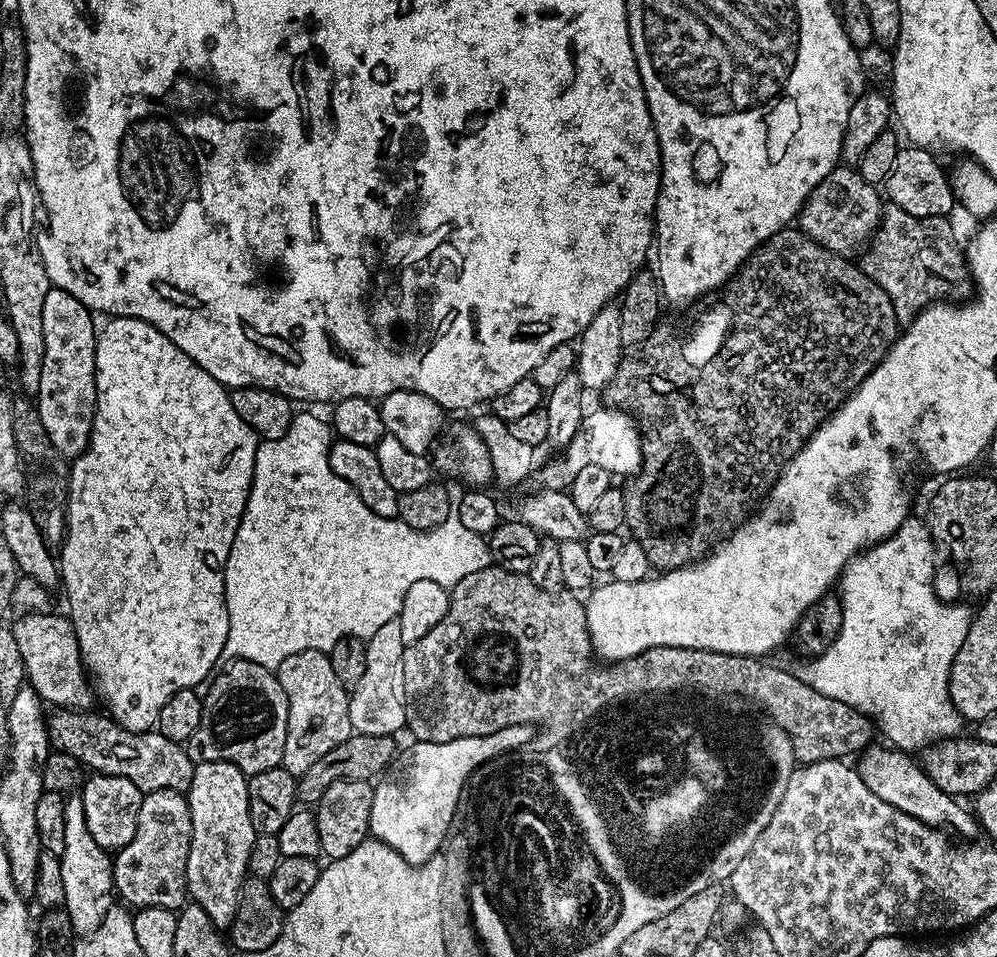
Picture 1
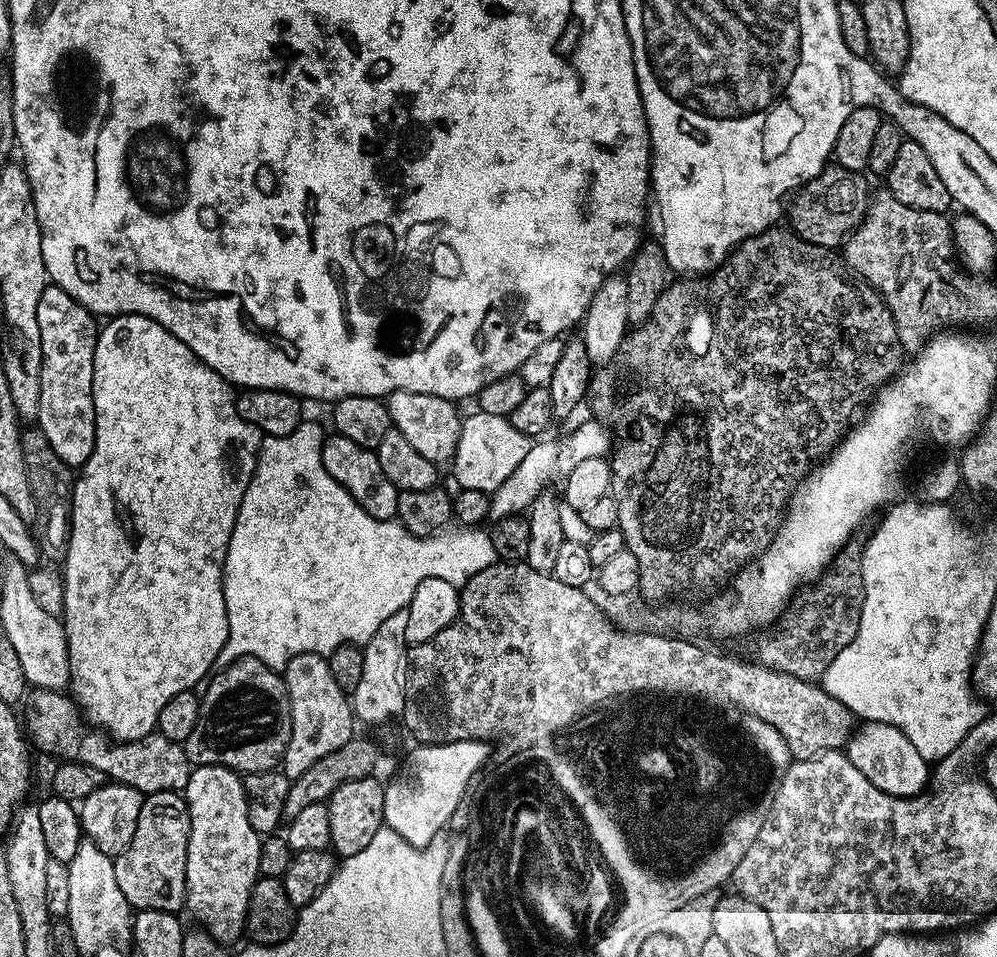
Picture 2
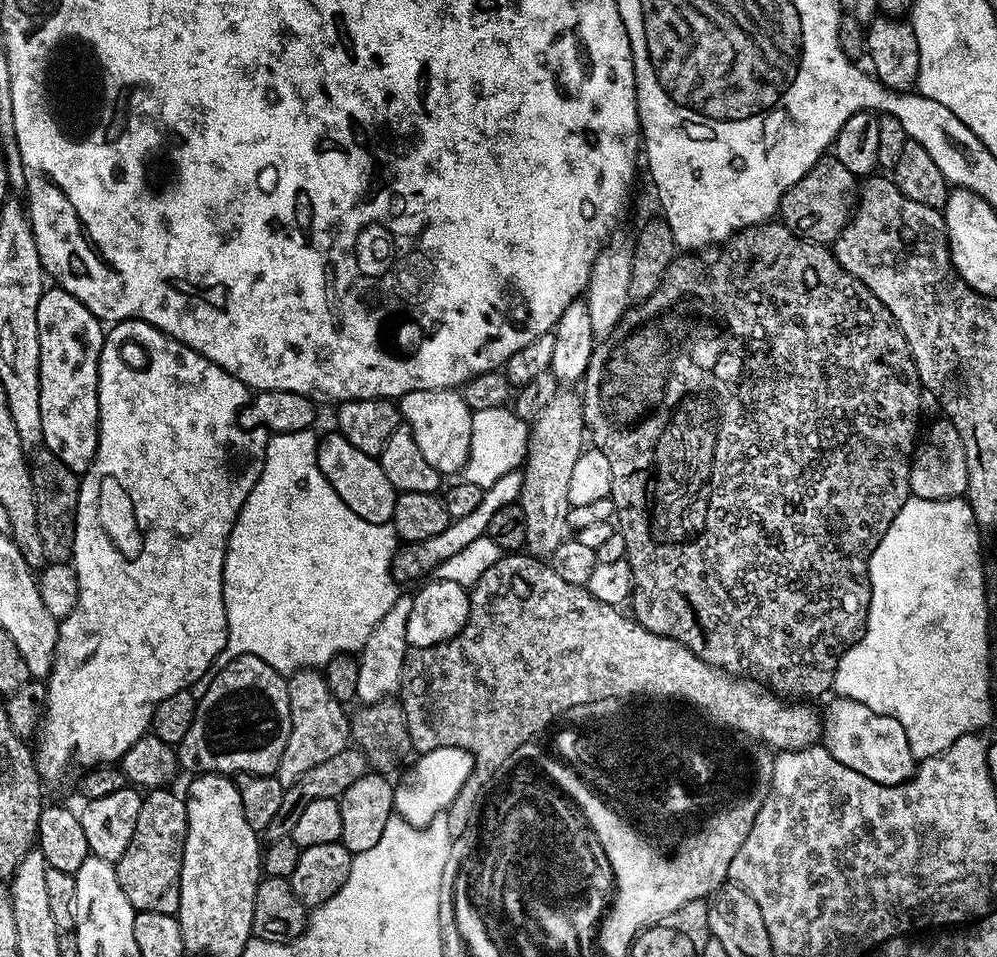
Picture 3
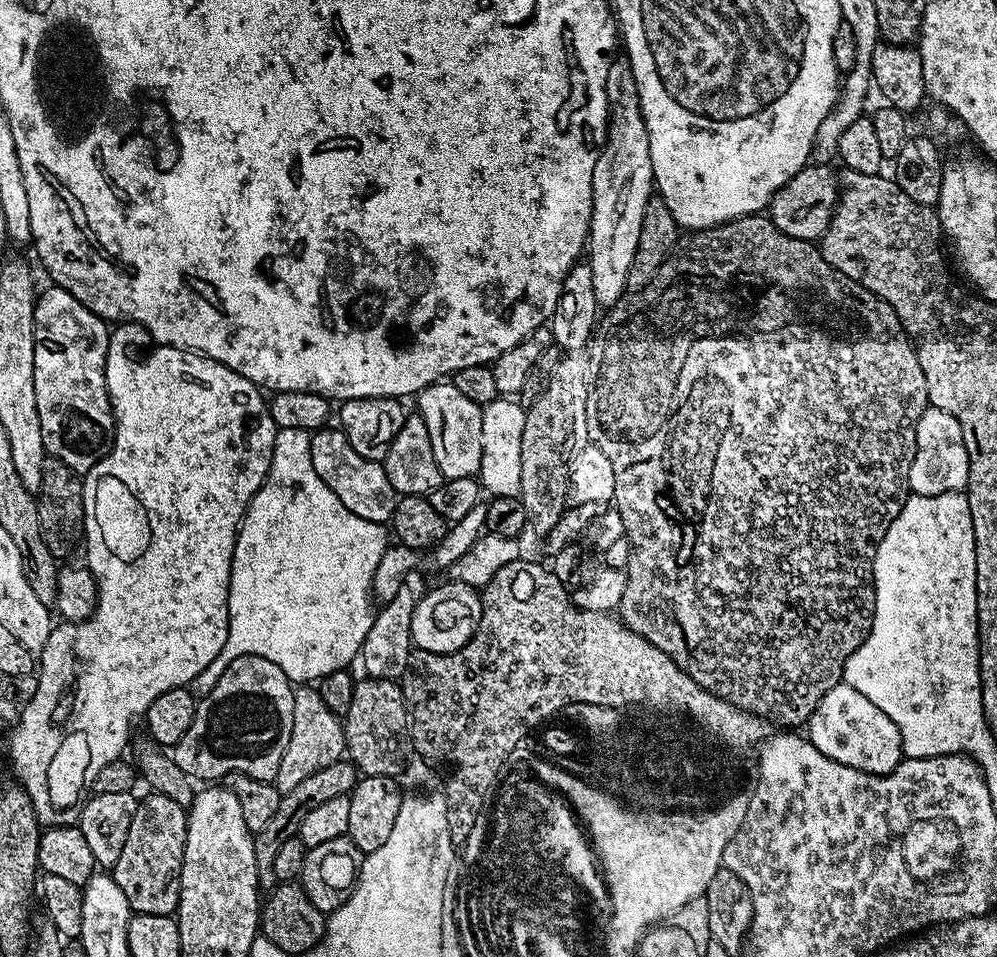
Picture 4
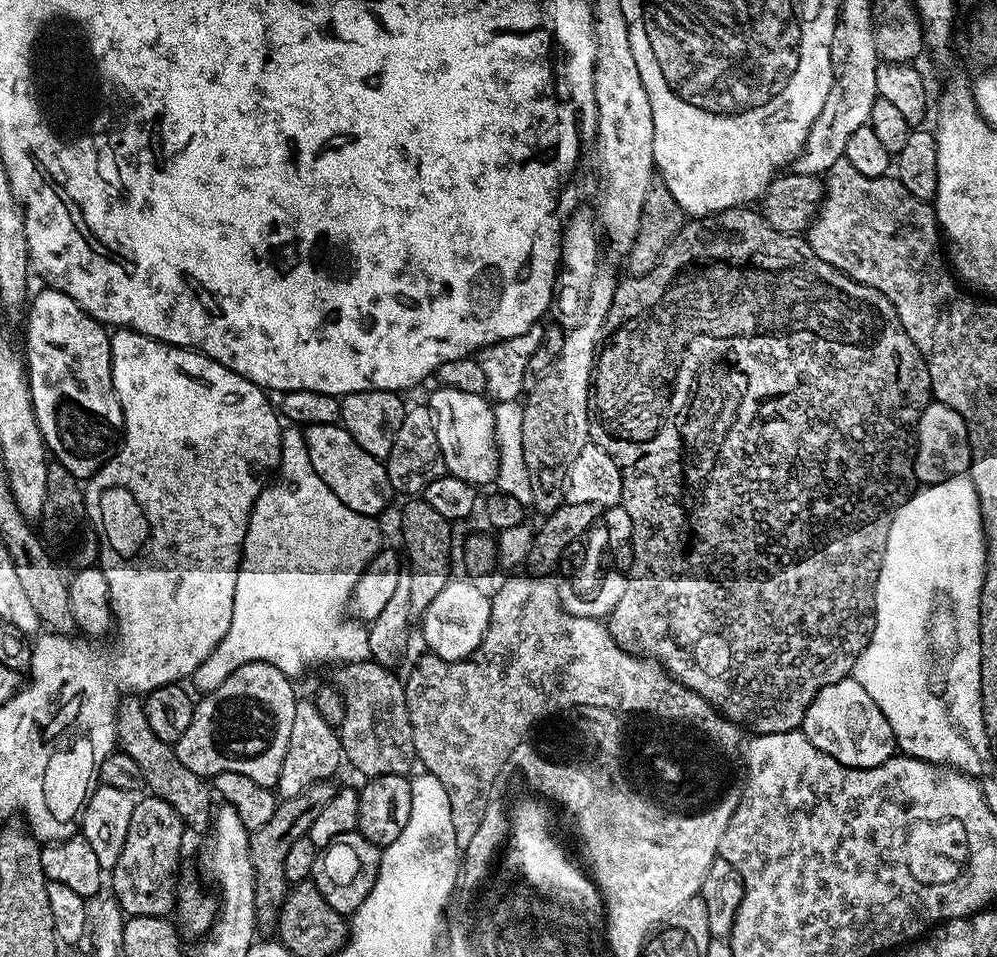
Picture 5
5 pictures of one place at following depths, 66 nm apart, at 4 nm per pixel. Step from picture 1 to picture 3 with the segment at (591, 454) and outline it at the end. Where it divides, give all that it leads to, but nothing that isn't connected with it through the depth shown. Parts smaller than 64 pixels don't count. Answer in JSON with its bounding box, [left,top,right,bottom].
[392,470,524,582]

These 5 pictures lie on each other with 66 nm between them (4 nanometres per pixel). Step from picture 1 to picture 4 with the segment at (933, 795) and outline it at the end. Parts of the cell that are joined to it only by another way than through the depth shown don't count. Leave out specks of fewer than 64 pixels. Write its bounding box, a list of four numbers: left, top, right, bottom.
[806,682,904,776]

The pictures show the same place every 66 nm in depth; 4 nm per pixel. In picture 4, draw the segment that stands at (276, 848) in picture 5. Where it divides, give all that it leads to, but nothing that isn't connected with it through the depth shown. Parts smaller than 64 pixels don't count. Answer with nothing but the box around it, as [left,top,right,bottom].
[254,758,357,886]

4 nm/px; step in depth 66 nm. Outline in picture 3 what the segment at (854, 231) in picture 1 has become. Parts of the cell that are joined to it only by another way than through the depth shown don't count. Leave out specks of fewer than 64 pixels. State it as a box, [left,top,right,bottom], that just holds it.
[778,154,858,245]

